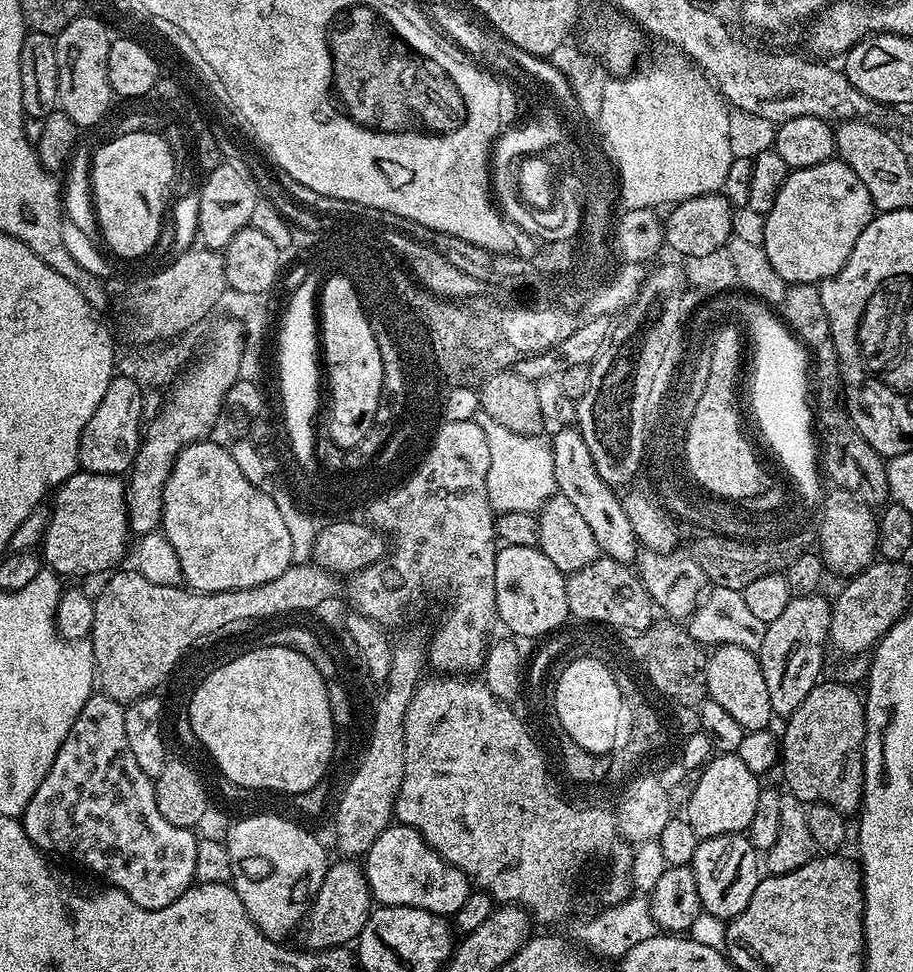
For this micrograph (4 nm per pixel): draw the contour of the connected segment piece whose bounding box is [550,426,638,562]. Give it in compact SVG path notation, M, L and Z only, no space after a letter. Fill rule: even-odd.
M560 426L555 431L556 433L550 436L550 443L557 493L574 502L578 514L582 514L582 519L586 521L586 526L590 526L594 542L598 542L603 555L625 562L635 561L638 555L638 541L634 534L634 526L630 526L630 518L626 518L624 502L617 489L602 482L602 477L594 466L594 458L590 458L586 438L582 438L580 429L576 426Z

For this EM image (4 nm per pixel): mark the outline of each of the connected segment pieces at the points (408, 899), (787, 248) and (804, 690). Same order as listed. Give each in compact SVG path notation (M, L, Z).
M399 822L389 824L386 830L382 830L382 834L378 834L374 846L370 846L367 856L363 857L362 867L364 876L368 879L368 889L372 892L372 899L380 906L410 906L432 912L435 916L452 918L458 910L462 910L462 902L466 902L468 895L474 891L465 872L443 860L425 842L422 834L418 834L418 830Z
M833 158L818 166L798 168L789 171L782 190L778 190L778 198L774 198L774 206L767 216L763 217L762 247L766 258L770 258L770 266L774 266L776 273L784 279L785 285L819 285L836 276L838 270L842 270L846 258L850 258L850 250L854 250L854 242L858 242L858 234L866 230L873 215L870 190L862 186L862 178L858 178L858 174L854 174L854 170L850 170L850 166L846 166L843 160Z
M824 594L793 596L779 618L767 624L766 638L762 638L760 665L766 690L770 694L773 717L787 718L802 706L806 694L821 683L820 671L824 668L824 647L830 644L828 631L832 625L832 604Z

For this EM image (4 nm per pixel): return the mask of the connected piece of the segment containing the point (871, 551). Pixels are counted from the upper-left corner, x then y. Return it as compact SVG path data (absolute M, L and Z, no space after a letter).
M832 490L827 493L823 509L823 539L824 556L827 563L824 566L829 573L843 578L851 578L865 572L877 559L876 529L877 513L869 505L864 504L854 494L843 490Z

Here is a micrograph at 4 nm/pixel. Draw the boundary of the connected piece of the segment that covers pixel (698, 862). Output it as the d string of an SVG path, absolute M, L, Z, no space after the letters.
M738 832L703 837L694 850L690 867L694 882L698 884L701 909L725 922L733 920L750 906L750 898L762 878L761 853L756 851L747 835Z

